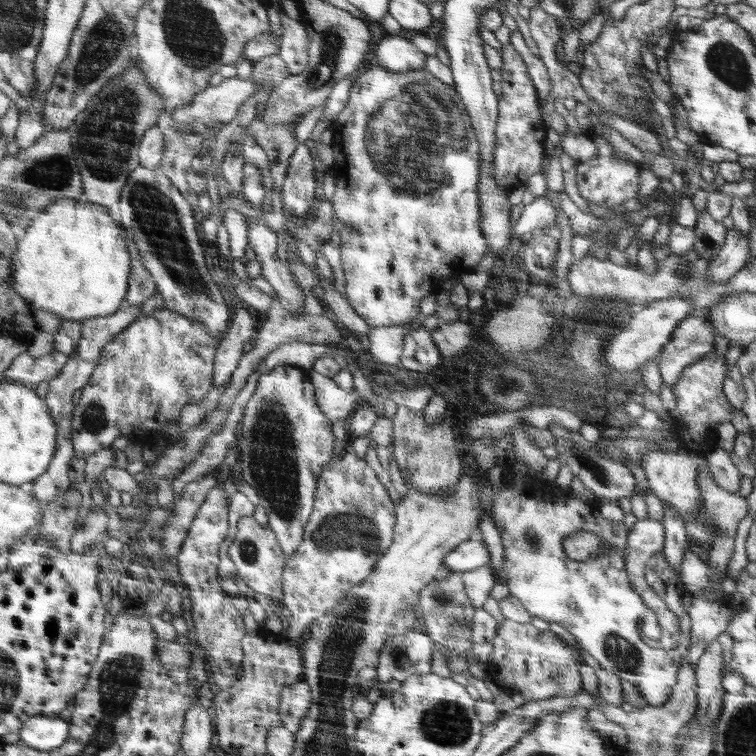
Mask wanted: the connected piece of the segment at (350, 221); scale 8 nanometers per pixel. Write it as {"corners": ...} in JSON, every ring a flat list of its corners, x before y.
{"corners":[[377,66,372,67,365,74,355,76,356,80,350,92,350,99,331,126,333,140,330,146,335,158,334,165,330,169,336,179,336,191,330,202,334,217,348,226,348,230,346,228,340,230,340,257,346,278,346,301,370,328,396,326,412,320,418,315,420,302,424,296,439,292,446,280,458,281,462,274,472,272,484,257,488,241,482,235,482,227,480,227,480,197,478,197,481,176,480,153,478,144,472,142,461,99,456,90,448,84,442,83,430,72,425,69,389,72]]}

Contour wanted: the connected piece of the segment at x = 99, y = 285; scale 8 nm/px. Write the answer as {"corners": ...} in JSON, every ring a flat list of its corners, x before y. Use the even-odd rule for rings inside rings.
{"corners":[[58,199,32,218,12,254,14,291,33,311,46,310,61,319,82,322,117,312,128,292,132,272,126,233,108,207,75,199]]}

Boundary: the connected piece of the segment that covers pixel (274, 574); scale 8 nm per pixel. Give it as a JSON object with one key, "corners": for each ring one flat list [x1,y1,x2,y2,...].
{"corners":[[252,515,240,518,236,529,236,538,230,546,228,555,235,564,237,573,242,577,244,584,248,585,250,593,256,592,269,596,271,599,277,600,282,607,285,559,281,549,277,546,274,532,269,526,262,527]]}

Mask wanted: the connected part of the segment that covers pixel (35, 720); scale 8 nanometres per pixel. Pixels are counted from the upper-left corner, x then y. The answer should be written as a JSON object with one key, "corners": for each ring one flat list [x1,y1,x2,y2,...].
{"corners":[[34,716,27,720,18,732,20,740,32,748,40,750,58,749,70,734,69,722,52,716]]}

